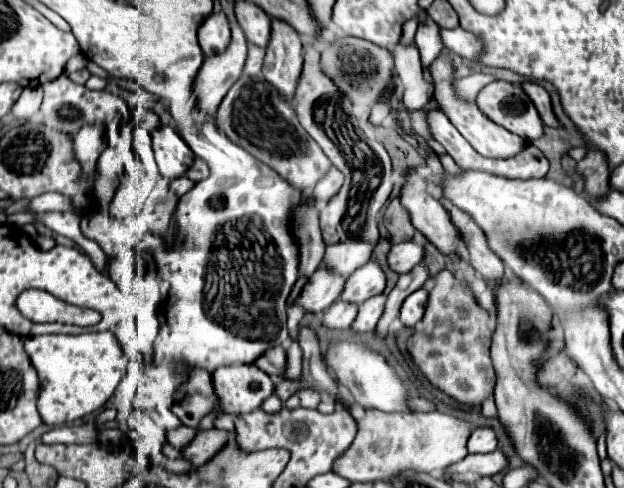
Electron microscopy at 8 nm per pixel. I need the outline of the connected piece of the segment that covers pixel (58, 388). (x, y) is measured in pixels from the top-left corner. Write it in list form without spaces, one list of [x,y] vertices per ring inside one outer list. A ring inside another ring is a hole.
[[[43,334],[25,338],[25,352],[39,374],[39,414],[47,426],[75,422],[99,410],[115,392],[127,370],[127,356],[115,334]]]

